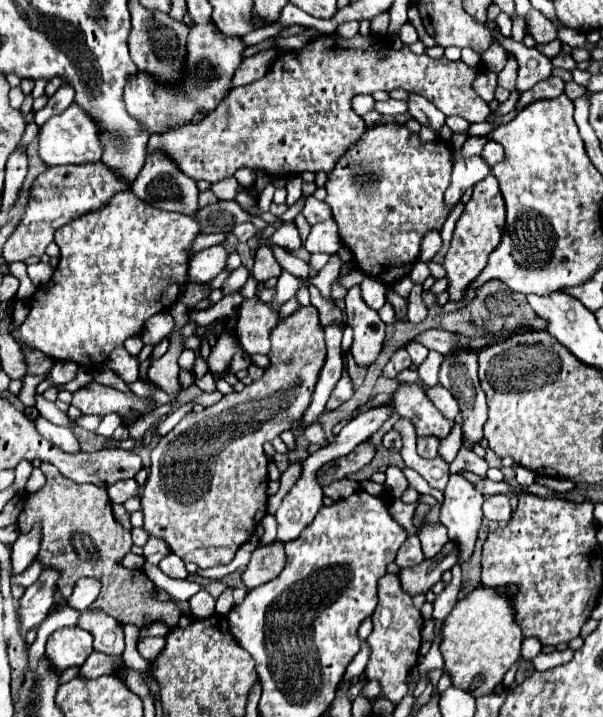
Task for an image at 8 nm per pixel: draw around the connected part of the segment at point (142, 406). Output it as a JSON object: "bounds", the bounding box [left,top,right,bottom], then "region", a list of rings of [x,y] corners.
{"bounds":[72,381,160,425],"region":[[[96,381],[84,389],[78,389],[74,393],[72,405],[80,409],[84,415],[104,417],[108,413],[118,413],[124,425],[130,425],[136,419],[160,407],[160,403],[150,397],[136,397],[134,393],[124,393],[112,387],[104,387]]]}

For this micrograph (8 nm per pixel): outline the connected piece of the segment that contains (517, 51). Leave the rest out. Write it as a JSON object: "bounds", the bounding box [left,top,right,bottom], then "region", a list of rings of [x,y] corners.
{"bounds":[504,39,552,93],"region":[[[506,39],[504,47],[512,51],[518,59],[518,79],[516,79],[516,91],[524,93],[538,81],[550,77],[552,63],[546,55],[542,55],[536,47],[526,47],[524,43],[516,43],[514,39]]]}

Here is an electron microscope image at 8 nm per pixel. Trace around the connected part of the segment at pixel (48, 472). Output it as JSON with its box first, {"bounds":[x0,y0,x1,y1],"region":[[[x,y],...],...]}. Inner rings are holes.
{"bounds":[18,463,180,627],"region":[[[42,463],[42,473],[46,475],[46,485],[34,493],[26,493],[24,507],[18,515],[20,533],[28,533],[34,523],[42,527],[42,541],[36,561],[44,569],[52,567],[60,571],[58,591],[64,599],[70,597],[74,583],[80,577],[96,577],[102,583],[102,591],[96,599],[96,609],[114,617],[118,623],[146,627],[156,619],[162,619],[166,625],[178,625],[180,613],[172,601],[162,603],[152,597],[154,583],[142,573],[142,569],[126,569],[118,563],[130,547],[130,531],[124,529],[112,515],[112,503],[104,487],[92,483],[74,483],[66,479],[52,467],[52,463]]]}

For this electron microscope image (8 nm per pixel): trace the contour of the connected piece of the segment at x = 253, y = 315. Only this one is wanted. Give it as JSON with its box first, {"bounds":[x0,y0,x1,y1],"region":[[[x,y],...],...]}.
{"bounds":[238,299,278,355],"region":[[[258,299],[244,301],[238,311],[238,339],[244,349],[254,353],[268,355],[270,351],[270,331],[278,323],[278,311],[270,309],[268,303],[260,303]]]}

